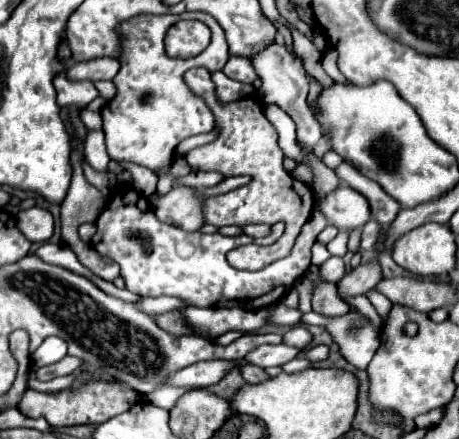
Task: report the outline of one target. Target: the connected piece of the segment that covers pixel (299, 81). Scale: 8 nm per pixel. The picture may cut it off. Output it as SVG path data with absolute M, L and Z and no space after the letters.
M271 44L267 50L263 50L261 54L257 54L251 64L255 66L263 86L259 90L261 98L265 104L277 104L285 114L291 116L291 120L297 124L297 140L305 146L313 146L321 140L323 130L317 124L317 118L313 116L311 106L307 104L307 94L309 94L309 84L307 84L307 76L305 76L305 68L303 68L303 60L295 58L293 54L289 54L285 50L285 46L281 44Z

